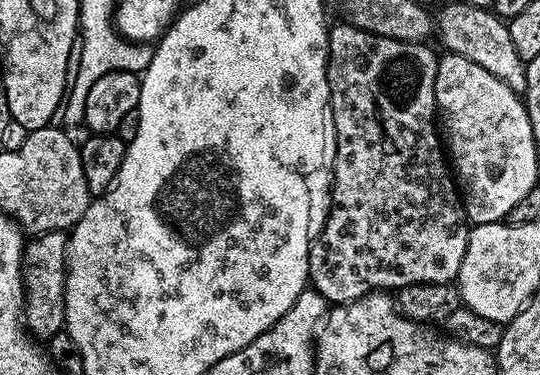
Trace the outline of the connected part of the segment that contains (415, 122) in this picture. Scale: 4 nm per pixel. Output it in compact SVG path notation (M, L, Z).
M339 22L338 25L330 28L328 38L330 58L326 62L326 77L330 91L330 113L334 119L336 134L334 183L330 189L330 213L326 216L326 225L322 227L321 234L311 244L308 254L309 287L315 288L326 299L327 305L350 304L356 298L367 296L369 292L397 290L413 284L448 284L458 279L460 262L464 262L464 250L468 246L471 225L466 219L463 200L456 187L455 177L448 167L448 160L444 155L444 144L440 139L439 129L436 127L434 91L440 56L439 53L436 54L426 47L430 46L425 43L409 44L396 38L384 38L353 28L345 22Z

